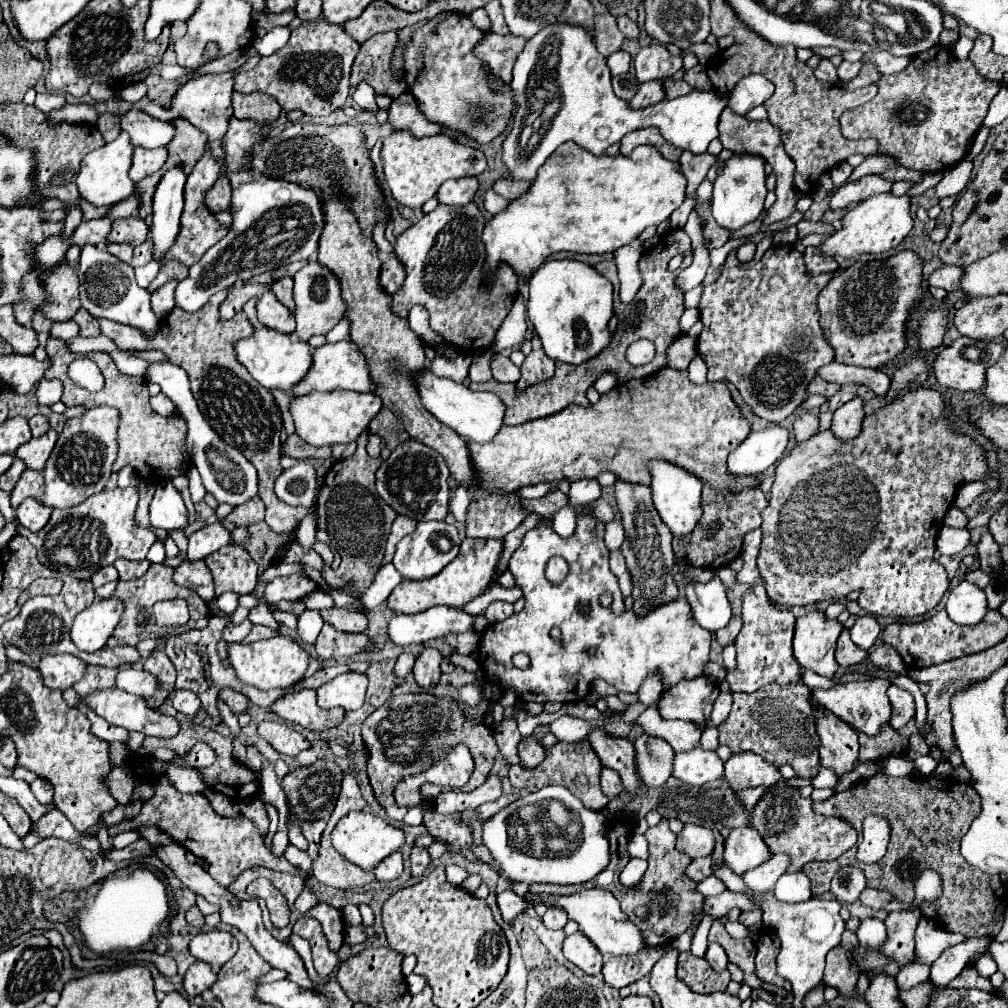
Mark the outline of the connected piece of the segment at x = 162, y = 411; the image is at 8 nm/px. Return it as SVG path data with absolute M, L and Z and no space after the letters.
M160 392L158 396L152 396L152 398L150 398L150 406L152 406L154 412L158 412L160 416L166 416L166 418L178 412L176 406L172 404L172 400L168 400L168 396L164 396L162 392Z

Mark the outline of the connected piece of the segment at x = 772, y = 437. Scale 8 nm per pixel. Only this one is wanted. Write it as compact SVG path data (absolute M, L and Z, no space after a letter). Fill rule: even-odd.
M770 426L762 432L752 432L744 444L728 454L728 472L734 476L756 476L780 460L788 444L788 430Z

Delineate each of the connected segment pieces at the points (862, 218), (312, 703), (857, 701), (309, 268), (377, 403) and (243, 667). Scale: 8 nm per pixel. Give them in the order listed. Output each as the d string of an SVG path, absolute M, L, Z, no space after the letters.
M890 192L872 196L860 202L856 208L848 210L842 218L840 232L834 232L820 244L822 256L842 256L842 258L856 258L860 254L880 254L886 250L896 248L906 234L912 230L910 218L910 200L908 196L892 196Z
M298 690L298 692L288 692L286 696L278 698L270 710L292 724L300 724L306 730L312 732L322 732L338 726L344 718L342 708L332 708L332 710L322 710L316 704L316 692L314 690Z
M876 678L876 680L864 680L864 682L838 682L830 690L812 690L812 696L828 708L834 716L856 728L858 732L866 736L878 736L882 732L882 726L886 726L892 718L892 706L886 696L890 682Z
M314 260L294 274L294 302L294 318L298 324L296 334L304 342L316 334L328 334L342 320L344 314L344 300L340 296L338 280L332 278L332 272L326 272L326 268Z
M346 390L332 392L312 392L308 396L292 398L290 412L296 424L296 434L312 446L332 446L340 442L354 442L370 424L370 420L380 412L382 400L372 392L358 394Z
M276 634L268 640L258 640L252 644L228 644L228 662L244 684L256 686L260 690L290 688L304 676L312 676L318 670L318 660L312 658L294 638L284 634Z

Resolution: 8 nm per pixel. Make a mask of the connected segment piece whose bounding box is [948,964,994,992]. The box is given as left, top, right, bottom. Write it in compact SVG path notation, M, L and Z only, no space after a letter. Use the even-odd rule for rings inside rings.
M968 964L968 966L960 972L960 976L956 976L948 986L950 986L950 988L980 988L980 990L988 990L988 992L994 990L992 984L990 984L990 980L984 978L984 976L980 976L978 970L976 970L972 964Z

